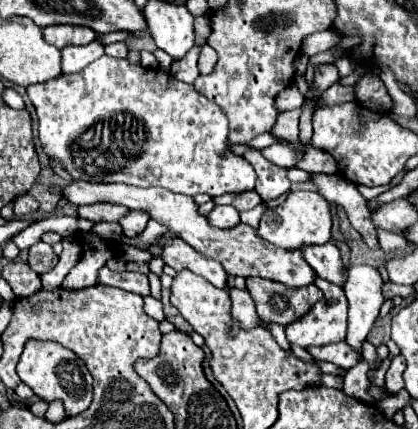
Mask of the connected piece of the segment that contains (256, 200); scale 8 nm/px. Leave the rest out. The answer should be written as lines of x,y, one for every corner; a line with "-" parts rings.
251,190
251,192
243,192
243,194
235,194
235,196
219,196
219,198
213,198
213,204
215,206
217,204
231,204
239,212
243,212
243,210
251,210
257,204
261,204
261,198
259,198
259,194
255,190

